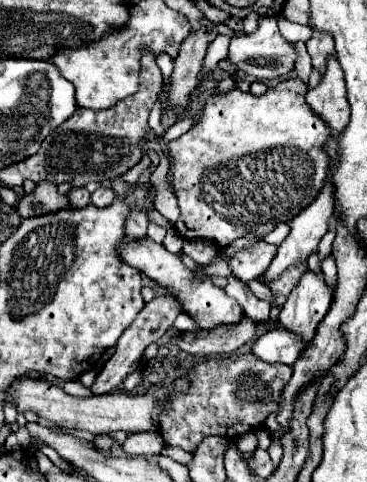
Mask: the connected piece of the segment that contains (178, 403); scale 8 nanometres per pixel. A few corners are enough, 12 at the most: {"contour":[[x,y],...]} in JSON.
{"contour":[[204,359],[160,417],[166,445],[236,441],[278,413],[292,367]]}

